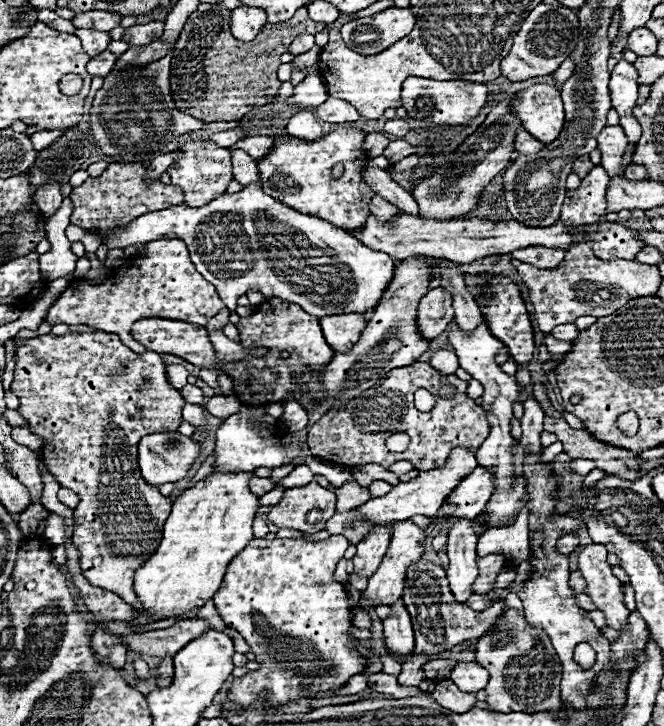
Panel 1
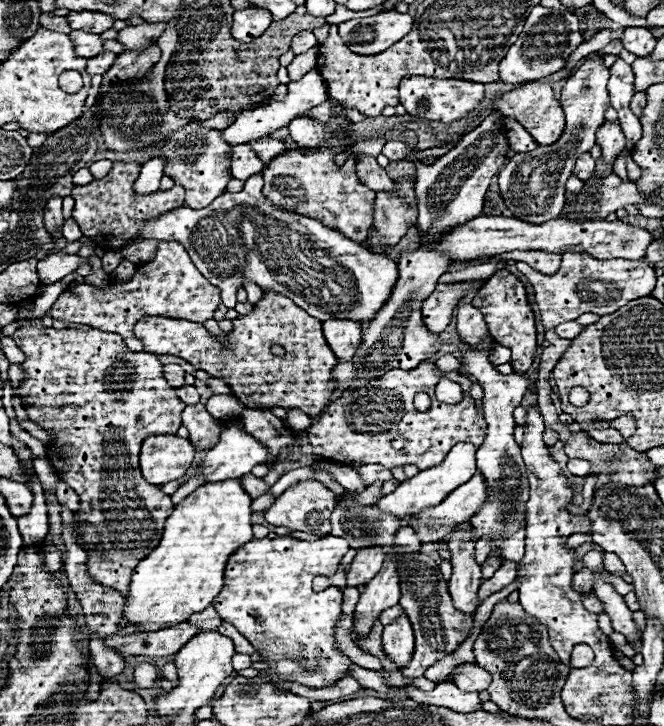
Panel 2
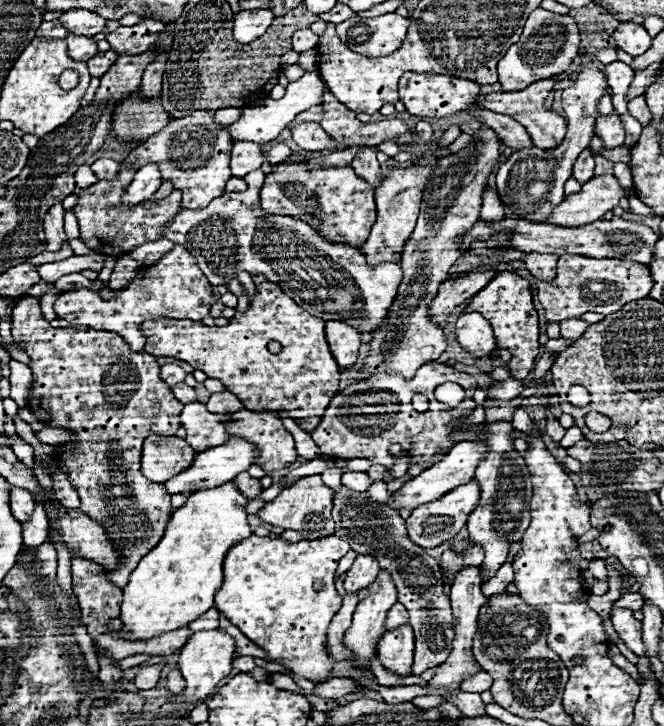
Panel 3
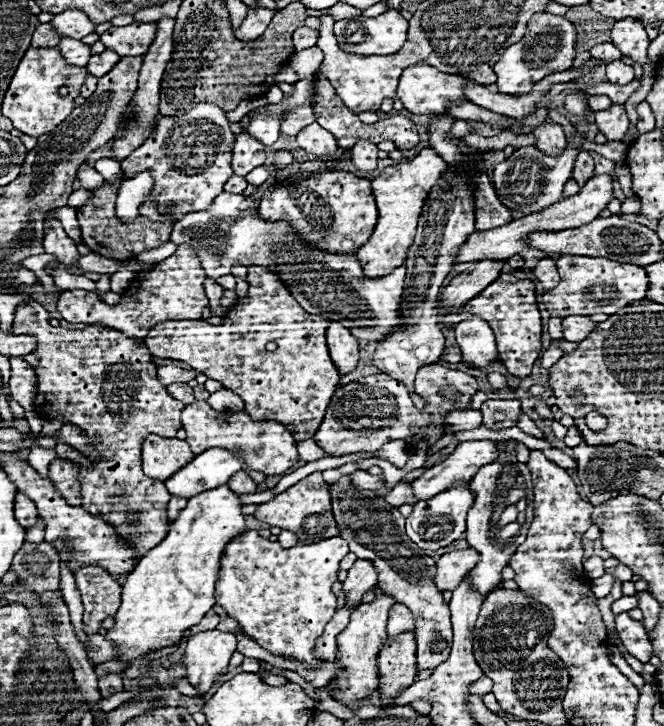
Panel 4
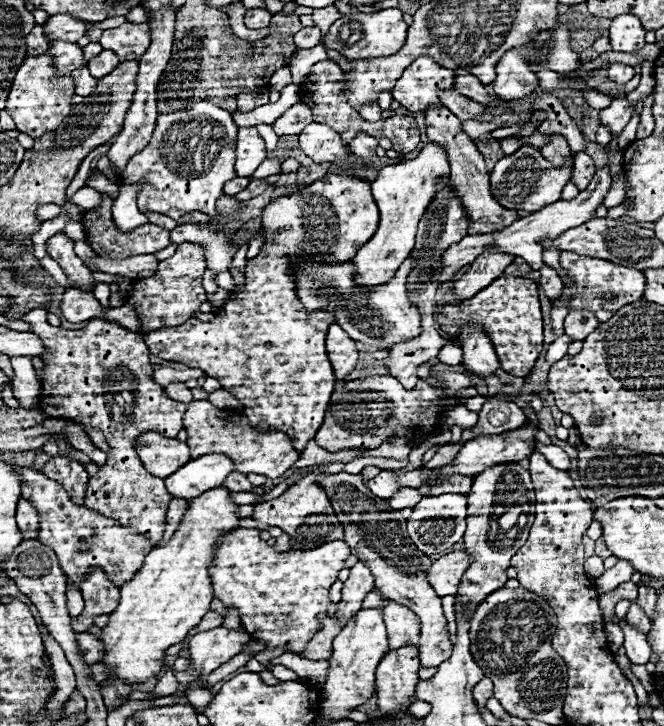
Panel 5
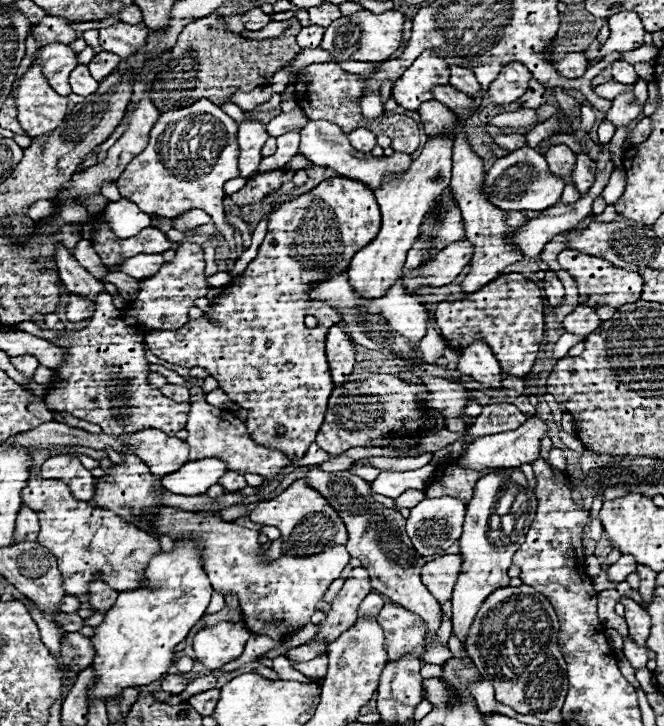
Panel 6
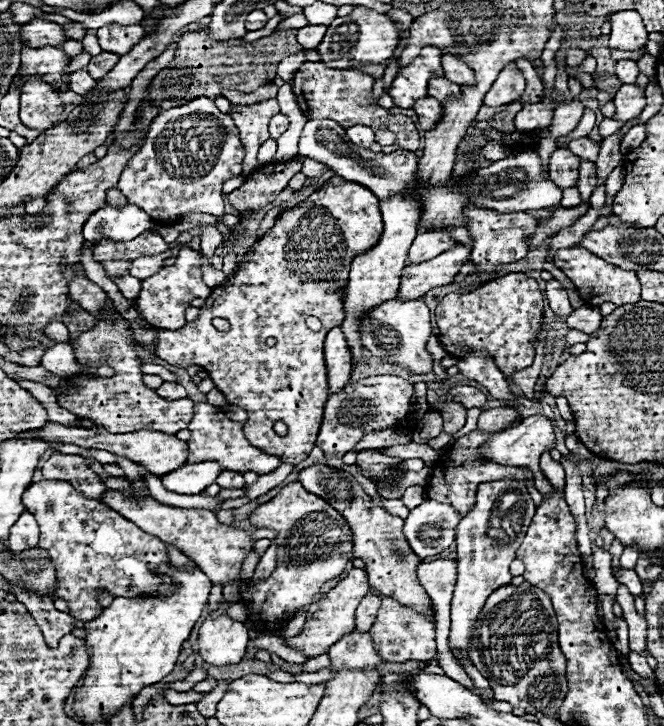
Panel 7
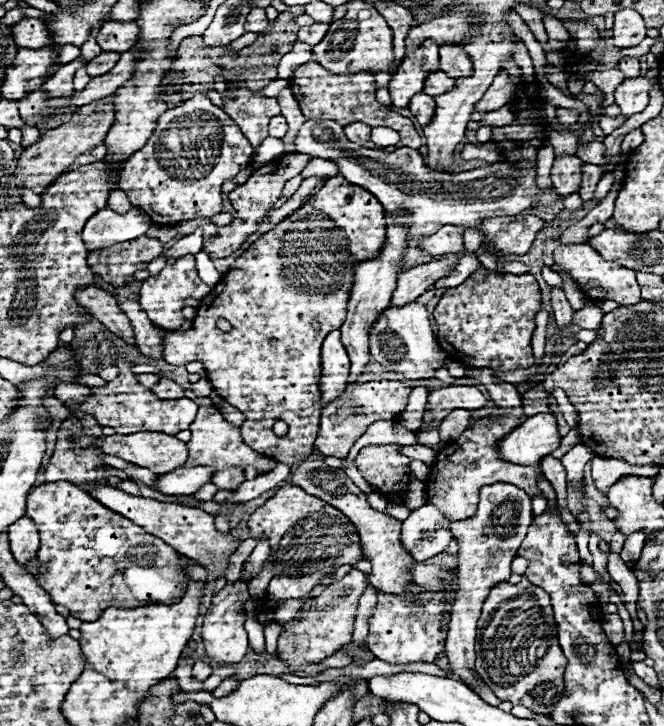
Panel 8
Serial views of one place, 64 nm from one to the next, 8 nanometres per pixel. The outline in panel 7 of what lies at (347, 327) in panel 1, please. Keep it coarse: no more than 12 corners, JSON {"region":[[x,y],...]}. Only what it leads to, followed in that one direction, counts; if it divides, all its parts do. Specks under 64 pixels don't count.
{"region":[[340,328],[326,336],[328,388],[350,382],[352,356]]}

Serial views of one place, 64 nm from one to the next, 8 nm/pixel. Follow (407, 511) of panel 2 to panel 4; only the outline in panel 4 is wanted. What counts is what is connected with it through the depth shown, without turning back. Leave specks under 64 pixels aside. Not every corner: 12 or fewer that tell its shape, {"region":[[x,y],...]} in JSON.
{"region":[[516,440],[460,442],[446,462],[412,482],[428,500],[456,480],[472,480],[496,460],[498,444],[516,454]]}

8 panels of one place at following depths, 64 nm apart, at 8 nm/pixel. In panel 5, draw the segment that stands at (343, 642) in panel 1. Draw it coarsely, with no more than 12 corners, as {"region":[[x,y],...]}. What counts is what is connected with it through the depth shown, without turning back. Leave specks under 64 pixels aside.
{"region":[[234,528],[214,594],[268,648],[300,654],[328,616],[350,550],[276,554]]}

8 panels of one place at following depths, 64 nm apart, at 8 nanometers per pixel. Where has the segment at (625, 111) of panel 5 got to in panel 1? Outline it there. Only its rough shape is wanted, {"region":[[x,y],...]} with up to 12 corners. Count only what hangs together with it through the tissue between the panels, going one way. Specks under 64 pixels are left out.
{"region":[[606,126],[598,136],[600,150],[626,150],[620,126]]}

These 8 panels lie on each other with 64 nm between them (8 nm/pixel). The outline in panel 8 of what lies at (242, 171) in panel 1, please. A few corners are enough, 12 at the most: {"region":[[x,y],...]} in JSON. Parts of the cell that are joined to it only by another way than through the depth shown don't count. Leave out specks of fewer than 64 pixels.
{"region":[[248,88],[222,92],[224,112],[254,148],[280,114],[276,98]]}

